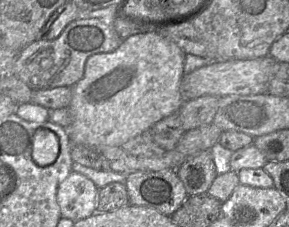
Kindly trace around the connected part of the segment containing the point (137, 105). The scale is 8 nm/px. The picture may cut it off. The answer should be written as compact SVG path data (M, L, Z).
M158 30L130 36L113 52L90 56L85 63L83 77L71 87L72 100L68 109L72 122L64 127L71 142L88 148L121 147L130 139L151 130L161 119L178 113L184 103L180 88L185 56L175 42L162 36Z

